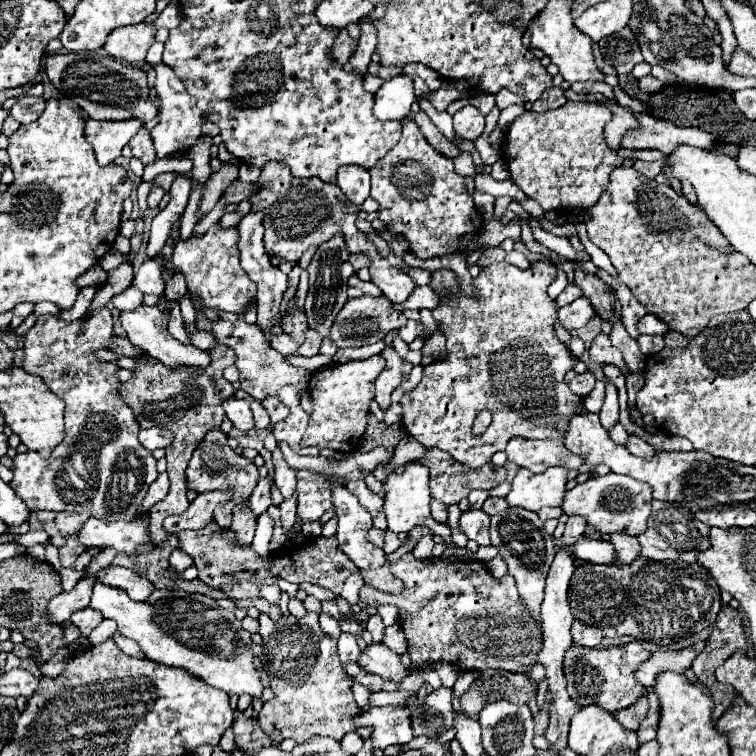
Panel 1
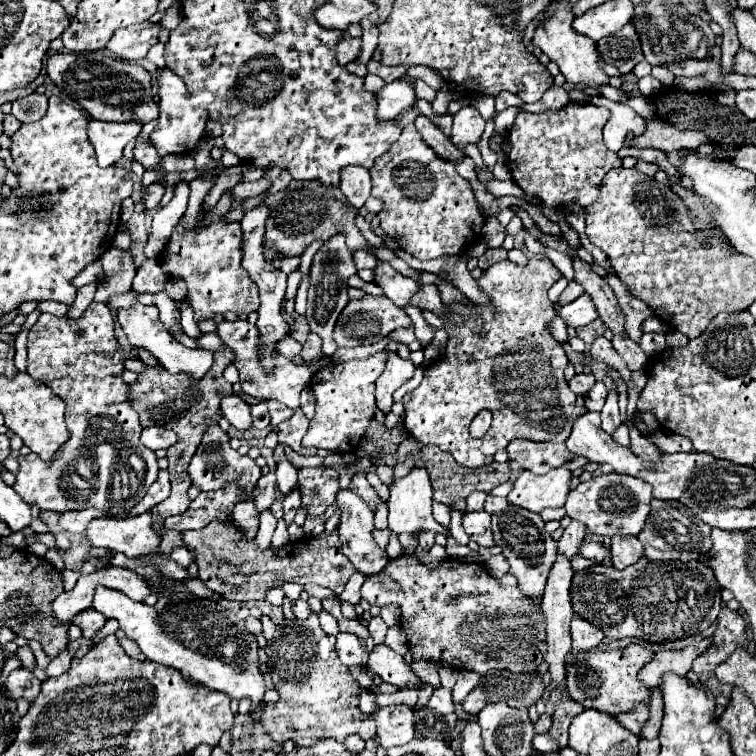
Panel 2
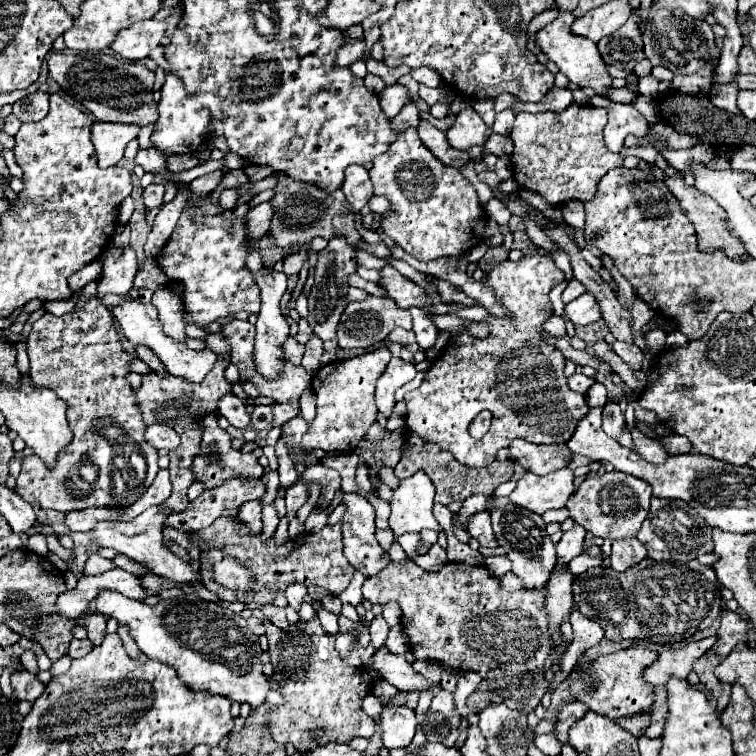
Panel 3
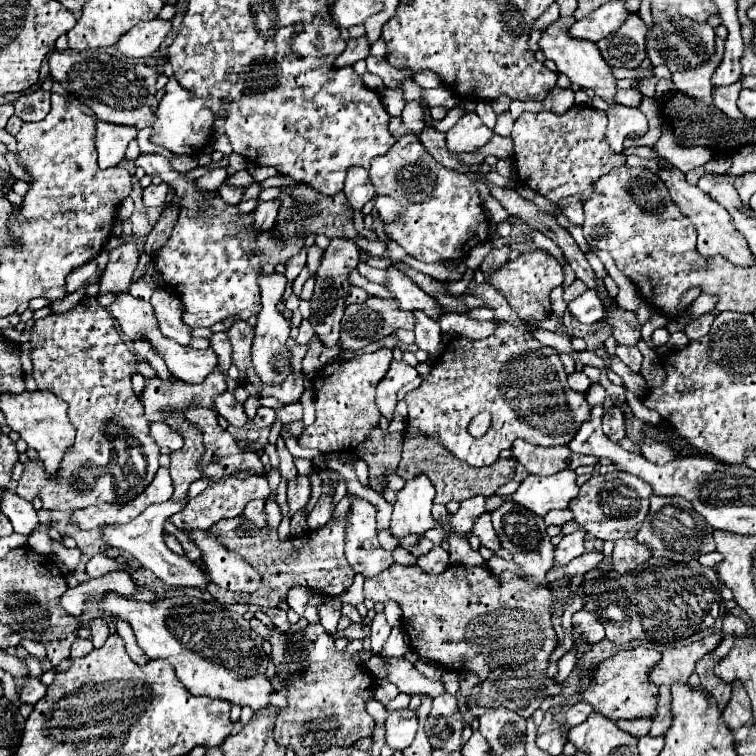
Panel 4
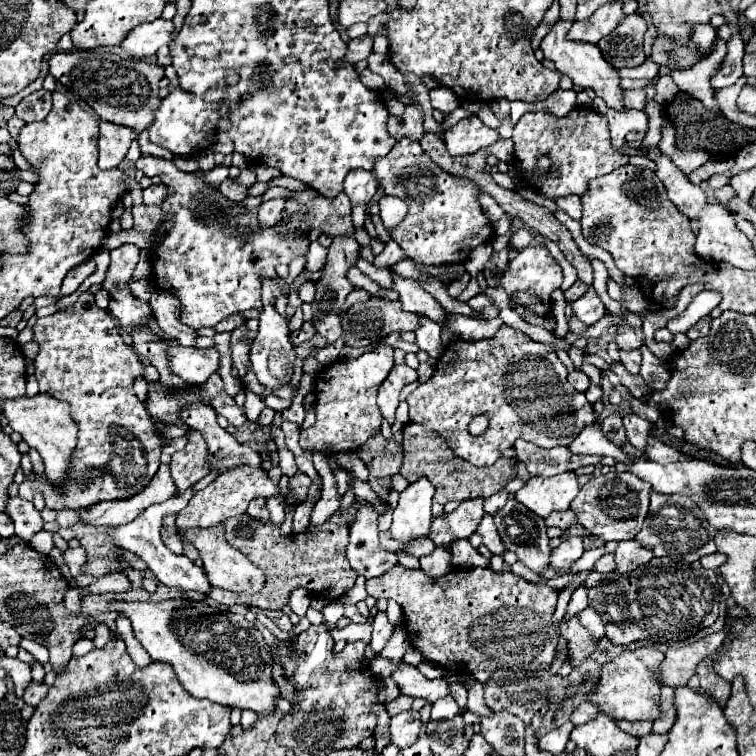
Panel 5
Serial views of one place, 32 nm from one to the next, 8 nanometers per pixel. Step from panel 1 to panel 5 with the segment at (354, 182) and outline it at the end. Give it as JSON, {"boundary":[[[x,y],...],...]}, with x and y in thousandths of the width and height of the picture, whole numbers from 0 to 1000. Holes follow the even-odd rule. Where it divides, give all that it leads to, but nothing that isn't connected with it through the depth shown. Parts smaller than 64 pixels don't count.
{"boundary":[[[471,222],[471,225],[460,228],[460,233],[455,238],[455,254],[463,262],[466,272],[487,270],[492,265],[492,259],[497,257],[497,241],[492,238],[492,230],[487,225]]]}

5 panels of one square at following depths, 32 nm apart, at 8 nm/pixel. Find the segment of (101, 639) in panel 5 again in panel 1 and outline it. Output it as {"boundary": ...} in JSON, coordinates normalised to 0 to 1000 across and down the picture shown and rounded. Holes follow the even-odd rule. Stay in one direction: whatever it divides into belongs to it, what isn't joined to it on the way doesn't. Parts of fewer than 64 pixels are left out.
{"boundary":[[[108,804],[106,810],[101,810],[101,812],[93,817],[93,823],[108,836],[108,841],[116,841],[119,833],[122,833],[132,820],[135,820],[132,810],[127,810],[127,807],[122,807],[122,804]]]}

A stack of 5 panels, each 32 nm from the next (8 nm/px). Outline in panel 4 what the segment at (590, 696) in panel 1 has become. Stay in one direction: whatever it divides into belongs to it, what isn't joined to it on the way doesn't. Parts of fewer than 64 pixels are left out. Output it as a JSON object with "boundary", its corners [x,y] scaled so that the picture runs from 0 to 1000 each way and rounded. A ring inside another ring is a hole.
{"boundary":[[[844,854],[836,860],[820,860],[812,868],[796,873],[786,886],[770,886],[767,902],[762,905],[762,915],[767,926],[780,931],[788,942],[799,944],[807,952],[820,950],[862,950],[868,939],[868,918],[870,910],[857,902],[857,884],[873,873],[873,862]]]}

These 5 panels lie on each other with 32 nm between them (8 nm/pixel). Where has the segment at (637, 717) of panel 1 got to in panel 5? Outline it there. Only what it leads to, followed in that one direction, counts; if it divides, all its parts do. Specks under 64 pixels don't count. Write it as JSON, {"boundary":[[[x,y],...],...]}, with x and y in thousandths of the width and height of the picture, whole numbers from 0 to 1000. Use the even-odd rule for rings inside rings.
{"boundary":[[[820,952],[815,955],[825,968],[831,968],[833,974],[854,974],[862,966],[862,955],[860,952],[841,952],[841,955],[831,955],[831,952]]]}

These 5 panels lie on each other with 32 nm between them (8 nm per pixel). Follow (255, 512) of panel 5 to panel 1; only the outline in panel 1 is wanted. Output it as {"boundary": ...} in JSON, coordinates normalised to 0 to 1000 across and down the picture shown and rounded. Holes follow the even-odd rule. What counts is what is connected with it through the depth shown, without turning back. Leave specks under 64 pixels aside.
{"boundary":[[[323,667],[317,675],[312,672],[312,683],[310,683],[310,690],[307,690],[307,698],[304,704],[310,704],[315,720],[331,720],[333,712],[336,712],[336,698],[339,698],[339,688],[331,683],[331,675],[328,669]]]}

